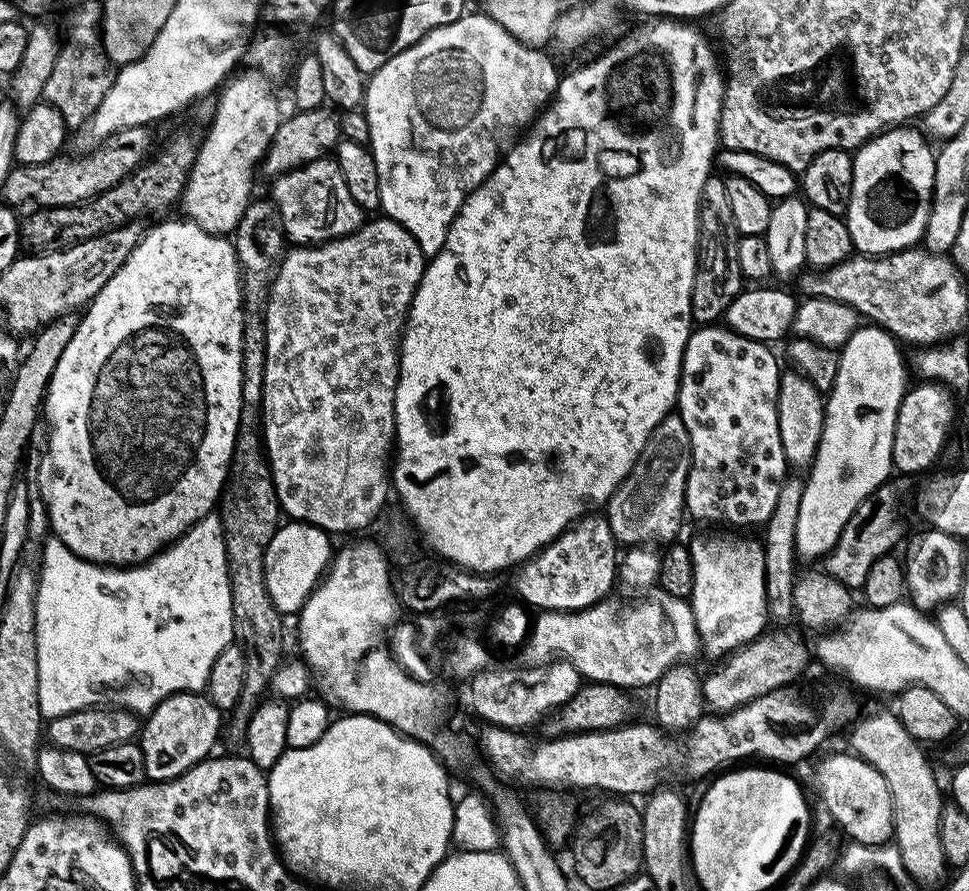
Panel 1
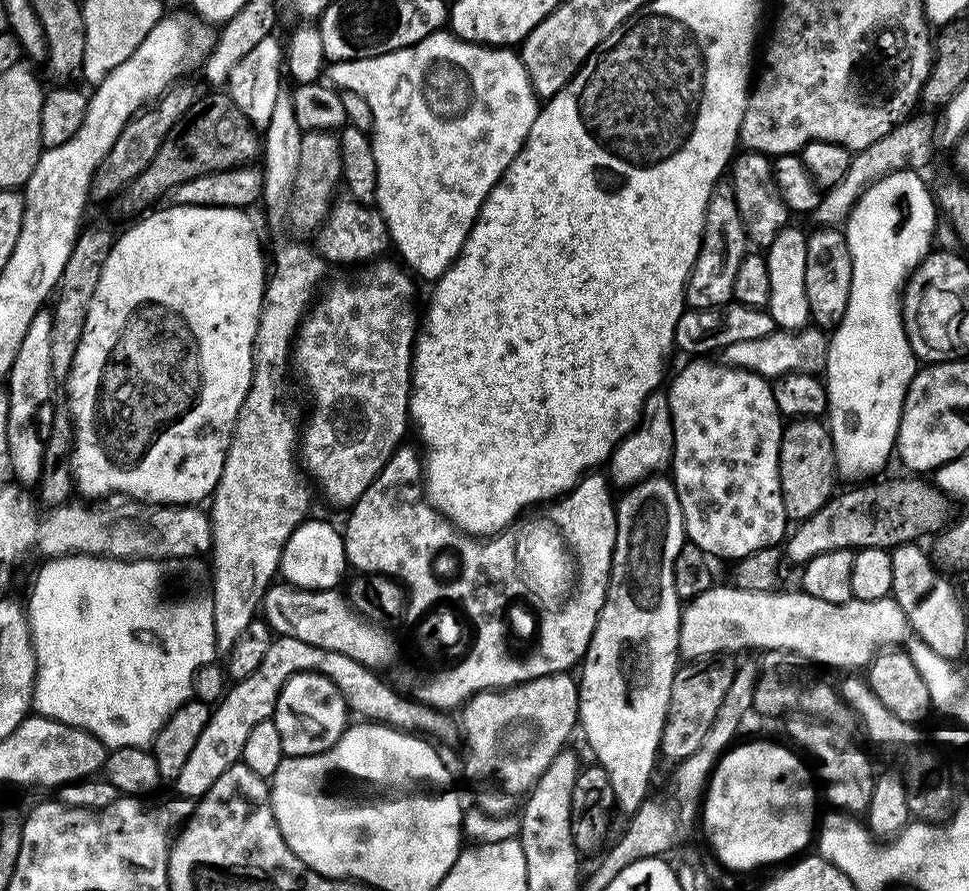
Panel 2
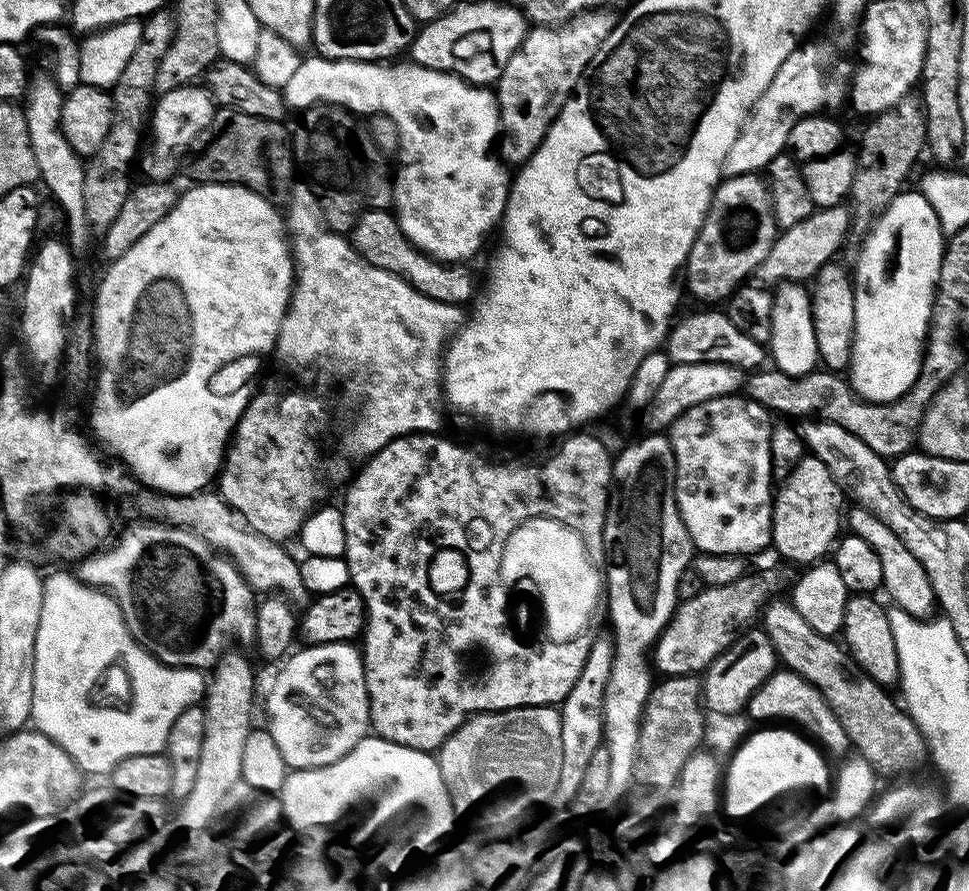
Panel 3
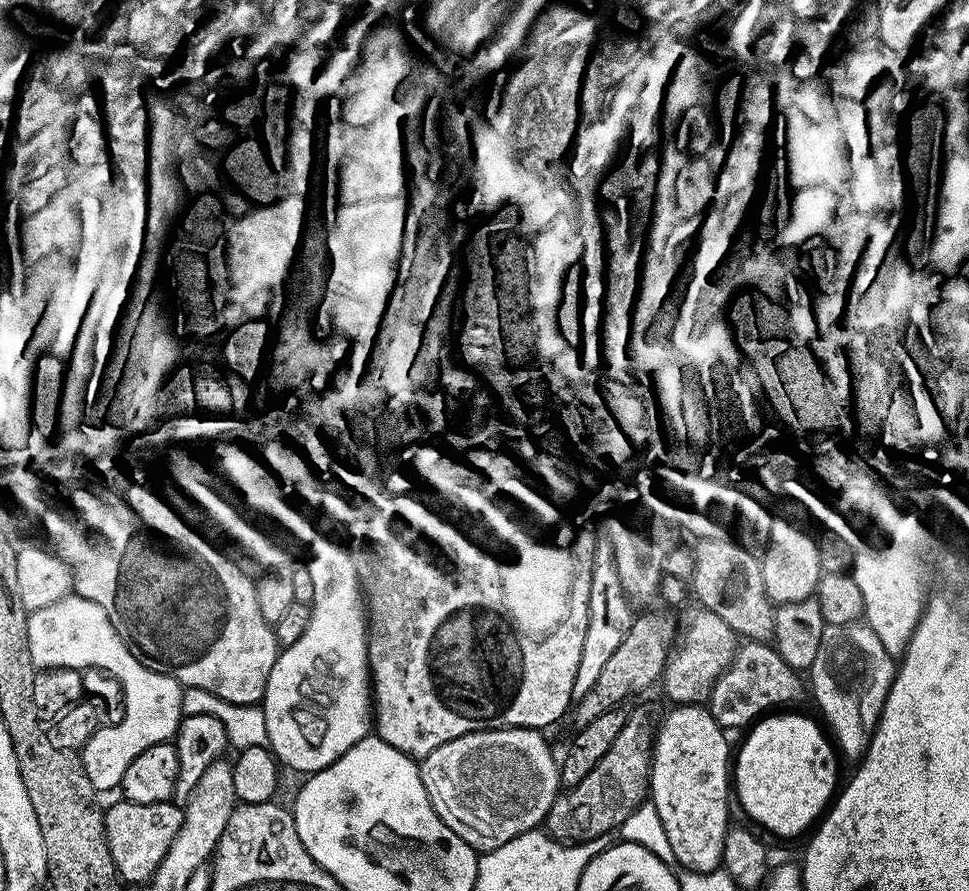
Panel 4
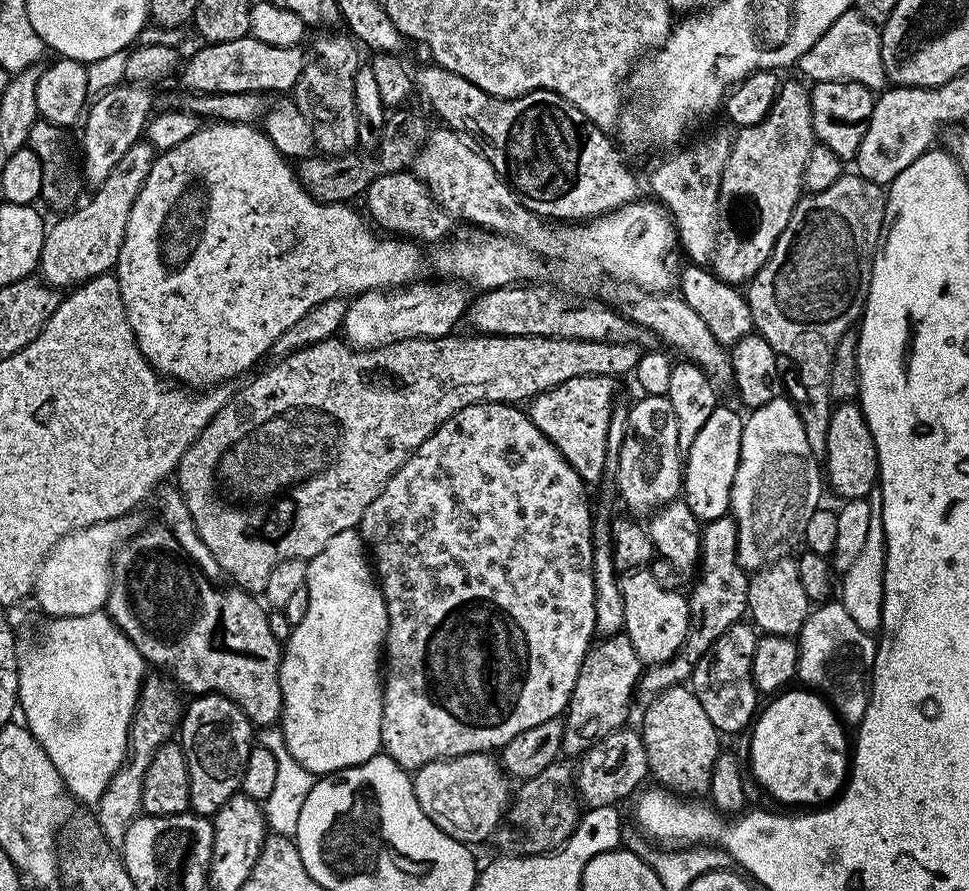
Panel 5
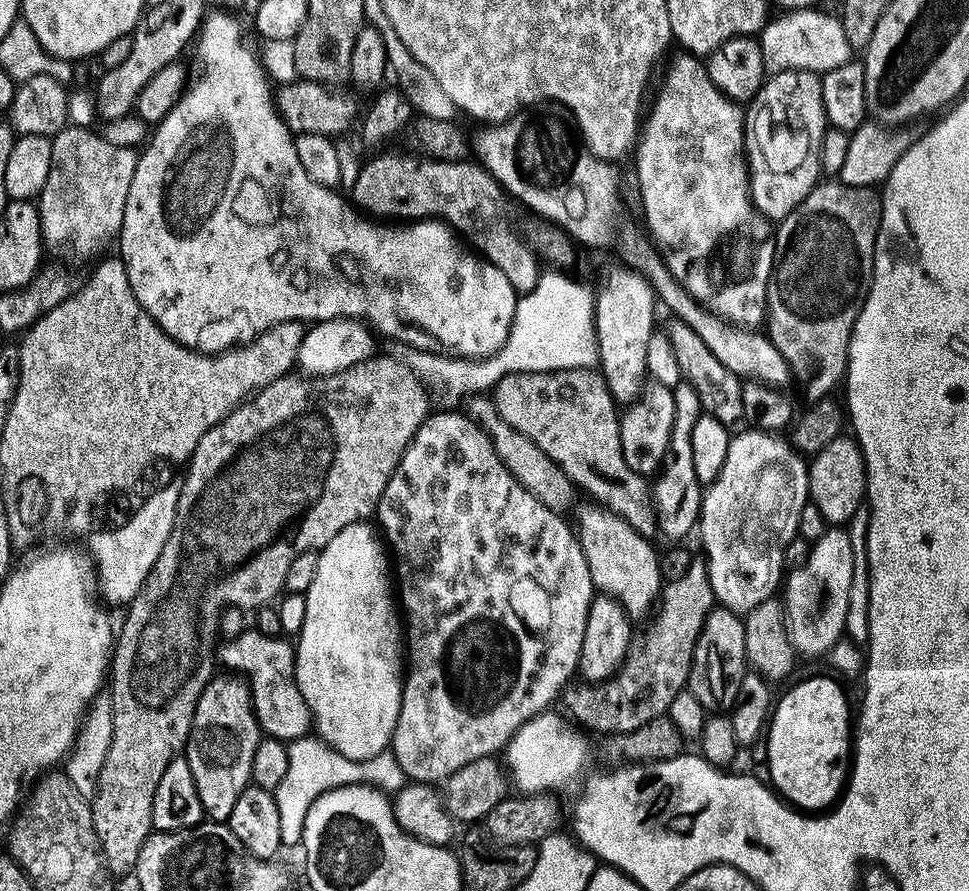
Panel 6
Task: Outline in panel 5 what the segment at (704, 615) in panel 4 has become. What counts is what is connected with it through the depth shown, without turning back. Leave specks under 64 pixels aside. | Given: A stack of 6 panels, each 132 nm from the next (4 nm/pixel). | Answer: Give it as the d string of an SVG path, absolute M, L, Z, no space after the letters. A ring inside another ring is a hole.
M648 570L629 571L623 577L622 587L625 604L622 632L630 638L630 642L634 642L641 665L663 666L675 660L692 627L692 613L688 611L689 597L683 591L663 589Z

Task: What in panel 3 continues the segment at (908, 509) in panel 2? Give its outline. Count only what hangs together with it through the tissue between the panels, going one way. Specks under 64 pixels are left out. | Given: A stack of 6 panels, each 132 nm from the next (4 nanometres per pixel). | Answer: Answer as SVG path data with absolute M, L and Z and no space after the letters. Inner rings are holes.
M768 568L761 576L745 574L728 585L704 586L696 596L681 599L652 646L650 660L655 671L664 678L703 673L716 661L718 654L731 646L738 630L747 629L751 625L748 623L761 615L762 609L779 593L776 591L783 584L783 574L776 568Z

